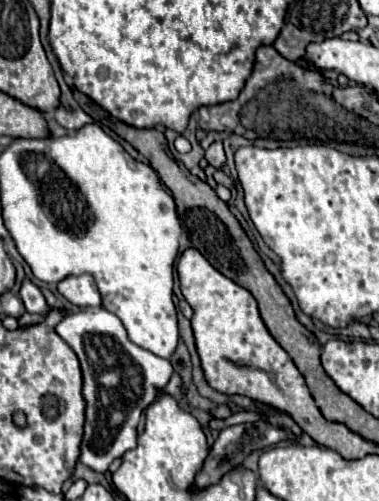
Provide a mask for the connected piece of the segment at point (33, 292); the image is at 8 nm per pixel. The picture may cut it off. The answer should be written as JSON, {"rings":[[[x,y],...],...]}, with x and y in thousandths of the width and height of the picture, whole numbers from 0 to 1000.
{"rings":[[[63,559],[58,575],[53,575],[53,595],[69,611],[69,623],[79,627],[127,627],[132,619],[148,619],[148,611],[127,611],[121,607],[121,595],[111,591],[106,575],[95,567],[84,567],[79,559]]]}

